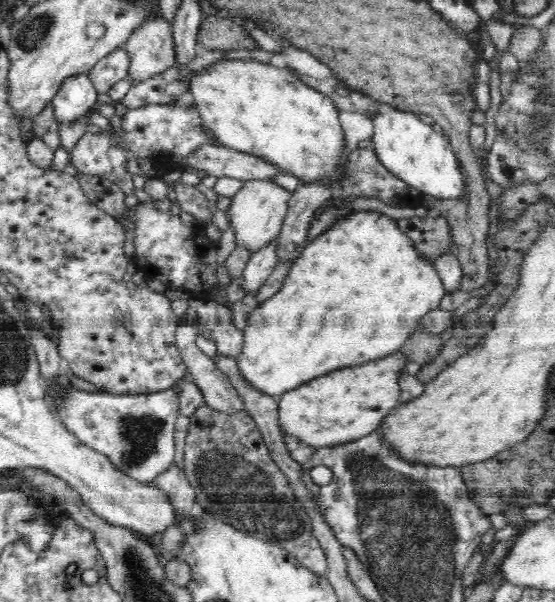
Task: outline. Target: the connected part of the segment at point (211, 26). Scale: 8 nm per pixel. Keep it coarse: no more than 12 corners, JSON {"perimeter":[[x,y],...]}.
{"perimeter":[[209,16],[197,33],[205,49],[255,49],[236,19]]}

